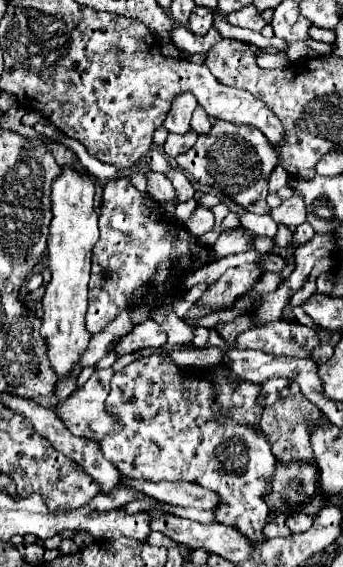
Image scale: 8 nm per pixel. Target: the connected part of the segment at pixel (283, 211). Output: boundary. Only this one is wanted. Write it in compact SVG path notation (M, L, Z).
M295 193L293 197L285 199L277 209L271 209L271 217L287 227L297 227L299 223L305 223L307 211L303 197Z

